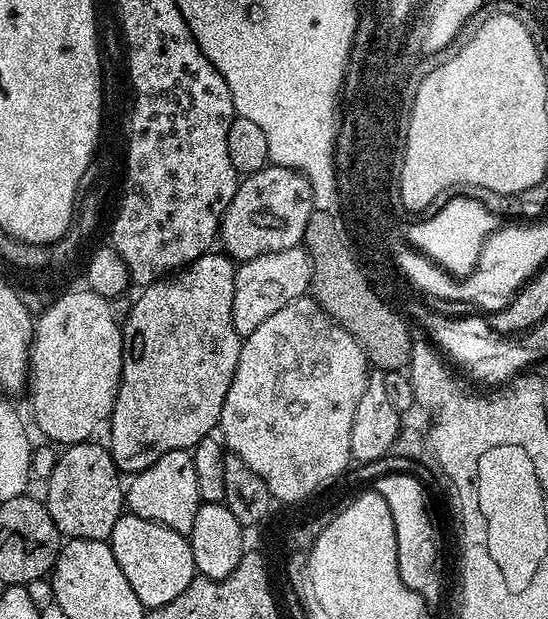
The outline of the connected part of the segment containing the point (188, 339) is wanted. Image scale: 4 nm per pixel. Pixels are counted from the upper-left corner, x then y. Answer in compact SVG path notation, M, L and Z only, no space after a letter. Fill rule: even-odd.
M219 250L206 252L203 256L188 264L185 268L180 268L174 274L168 275L161 280L154 280L152 284L146 285L143 292L131 304L131 309L127 312L127 317L122 317L121 331L123 334L123 365L119 375L119 389L115 395L115 404L111 407L109 425L111 424L111 444L109 451L115 467L123 474L134 474L153 466L161 454L169 454L169 450L174 448L186 448L188 450L195 447L197 442L201 442L206 436L212 435L218 429L221 418L221 406L225 406L225 394L229 394L229 386L233 382L233 374L237 370L239 355L243 349L243 340L238 330L233 326L233 282L235 281L236 261Z

